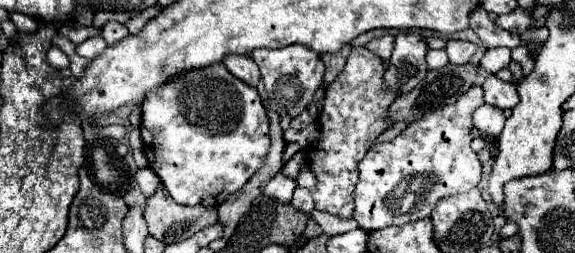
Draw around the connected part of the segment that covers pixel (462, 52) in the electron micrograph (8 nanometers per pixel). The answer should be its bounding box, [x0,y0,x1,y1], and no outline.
[445,39,477,65]

